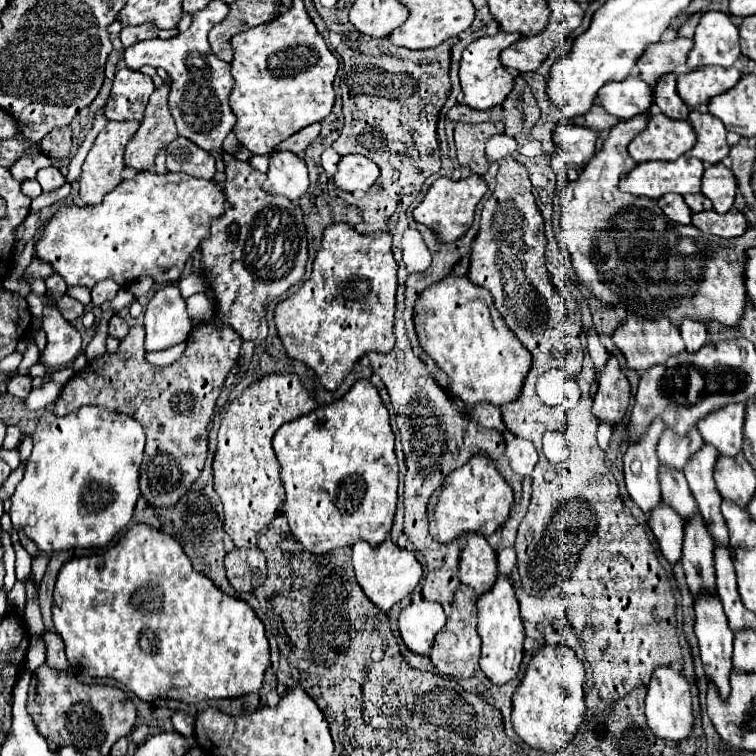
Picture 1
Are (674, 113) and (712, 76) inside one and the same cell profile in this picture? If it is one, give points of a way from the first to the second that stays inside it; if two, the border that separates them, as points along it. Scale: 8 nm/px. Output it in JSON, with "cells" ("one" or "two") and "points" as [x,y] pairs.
{"cells":"two","points":[[678,73],[677,91],[679,92],[680,98],[683,100],[683,103],[685,103],[685,105],[688,105],[691,109]]}

